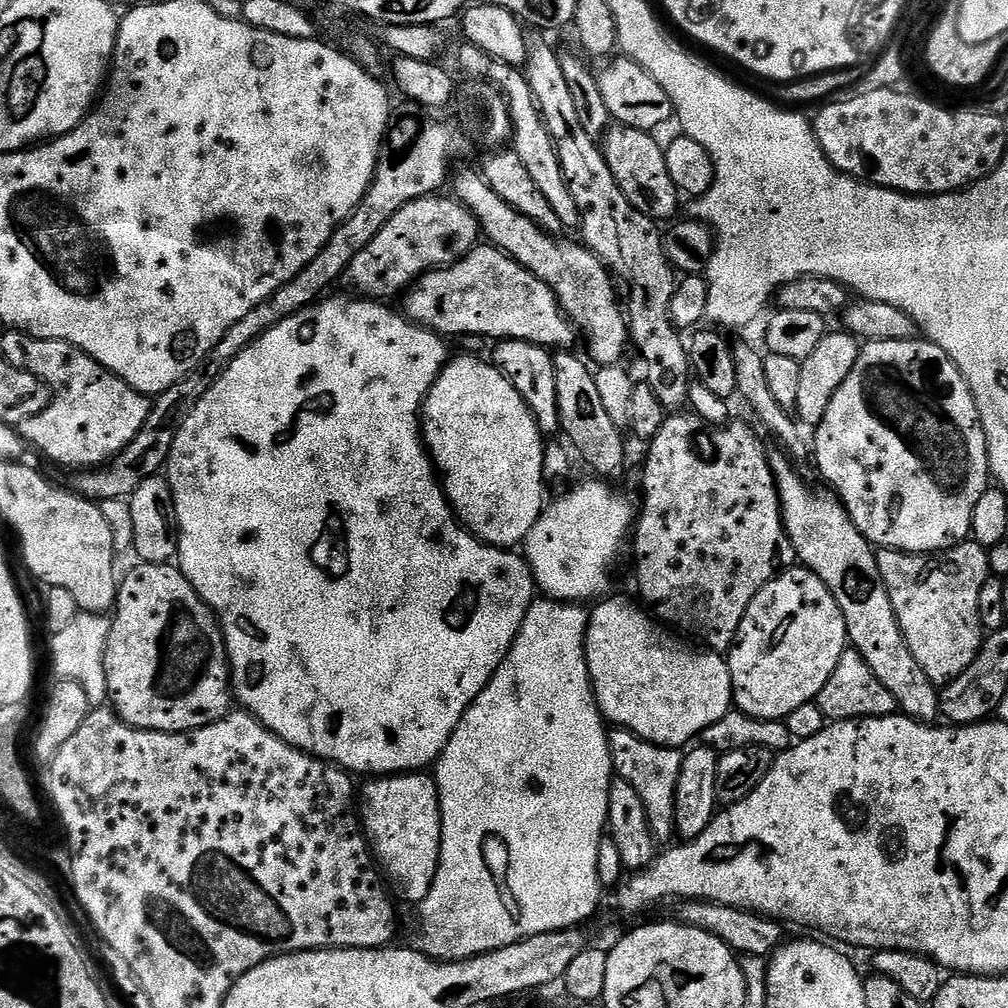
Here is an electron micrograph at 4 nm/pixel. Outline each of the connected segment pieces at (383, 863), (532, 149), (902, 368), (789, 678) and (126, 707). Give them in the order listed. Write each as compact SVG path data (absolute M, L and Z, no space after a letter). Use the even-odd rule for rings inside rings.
M419 771L378 776L365 779L363 782L365 784L361 788L359 785L358 788L358 815L375 863L382 869L391 891L397 897L400 895L402 899L409 900L412 906L419 905L420 901L426 898L426 894L430 894L430 886L434 886L434 874L438 874L442 846L440 795L436 789L435 779Z
M492 62L489 65L488 76L493 80L489 81L502 93L508 105L508 115L512 118L511 147L518 154L518 158L522 158L522 166L526 166L530 178L534 178L534 186L538 186L546 202L550 202L550 210L558 214L558 222L562 222L565 229L579 229L582 213L578 210L578 202L574 202L570 194L570 186L566 186L566 178L558 162L556 144L550 138L544 119L540 116L536 99L528 85L527 75L519 67L511 64Z
M917 338L906 342L874 342L867 341L860 349L860 357L850 370L846 382L838 386L834 398L830 398L830 407L820 424L815 425L816 444L814 440L814 460L824 475L824 480L829 489L834 490L839 496L844 509L850 514L850 518L858 526L858 530L868 539L869 544L877 549L893 548L899 552L945 552L947 548L953 548L969 539L974 518L974 506L978 498L990 486L990 469L988 466L988 443L984 427L978 414L978 406L972 397L972 391L968 389L964 375L958 370L956 363L937 344L933 344L927 338Z
M793 566L774 577L769 584L762 586L750 602L742 622L738 626L736 640L732 643L726 659L732 675L735 711L745 712L759 720L783 720L798 706L813 703L819 697L826 678L834 674L838 658L842 658L845 648L849 647L846 622L834 594L814 575L809 568Z
M137 563L137 568L132 568L128 573L123 573L118 584L114 611L110 616L112 629L106 642L104 651L104 665L106 666L106 686L111 707L120 719L128 723L131 728L141 728L151 732L193 732L202 726L217 724L219 720L228 717L228 713L234 708L234 693L232 691L232 663L228 661L228 648L224 644L224 634L220 630L220 622L216 619L212 609L204 603L204 600L190 586L190 582L181 574L175 563L145 564Z

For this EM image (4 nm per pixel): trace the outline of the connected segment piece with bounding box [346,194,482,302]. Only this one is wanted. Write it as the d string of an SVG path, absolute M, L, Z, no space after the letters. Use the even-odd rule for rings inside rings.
M444 194L418 198L402 206L402 210L382 226L378 238L350 262L346 273L347 291L356 298L391 301L391 296L407 293L421 276L461 260L477 247L481 236L480 223L459 200L447 200Z

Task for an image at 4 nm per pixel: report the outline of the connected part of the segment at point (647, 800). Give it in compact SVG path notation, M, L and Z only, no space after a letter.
M613 727L608 733L608 749L612 755L612 771L617 777L630 786L642 797L642 806L646 806L646 822L650 826L650 834L656 841L673 839L676 836L676 819L674 818L674 790L678 790L678 770L682 770L684 752L679 748L667 748L655 745L654 742L644 741L636 733L628 729Z

